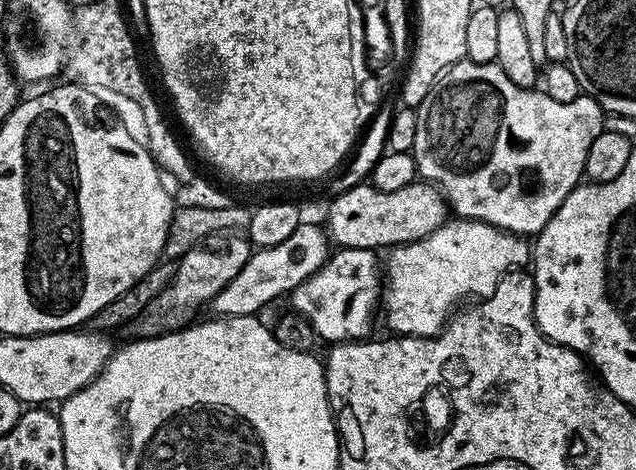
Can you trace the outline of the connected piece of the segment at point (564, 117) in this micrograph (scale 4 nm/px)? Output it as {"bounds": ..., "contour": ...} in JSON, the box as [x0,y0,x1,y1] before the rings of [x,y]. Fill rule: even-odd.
{"bounds":[410,60,606,236],"contour":[[[467,60],[455,62],[441,74],[439,80],[430,88],[428,95],[422,99],[419,106],[415,107],[418,116],[418,133],[414,136],[410,153],[416,159],[419,177],[444,191],[444,200],[448,204],[448,209],[457,219],[469,218],[471,222],[489,222],[491,226],[497,226],[499,230],[506,230],[510,234],[535,236],[542,228],[546,228],[554,212],[558,212],[562,200],[570,196],[575,186],[581,185],[585,177],[586,152],[590,152],[590,144],[594,144],[594,140],[598,140],[598,136],[604,131],[606,112],[593,98],[587,96],[581,96],[569,102],[559,102],[547,96],[540,96],[536,102],[536,110],[544,114],[544,130],[524,130],[524,98],[526,98],[526,91],[518,84],[514,84],[514,80],[510,80],[510,76],[506,76],[506,72],[502,72],[502,68],[495,62],[486,64]]]}

